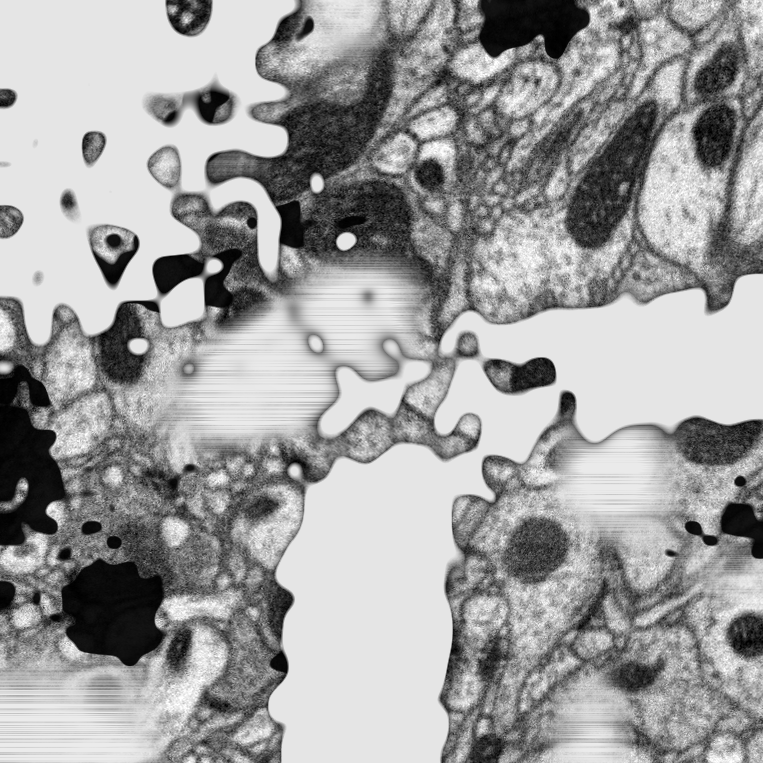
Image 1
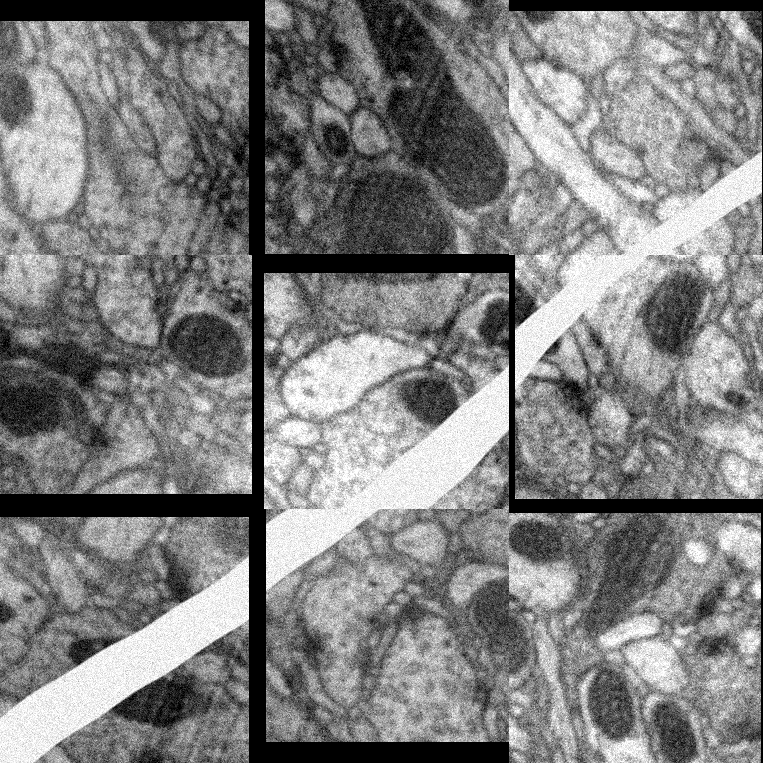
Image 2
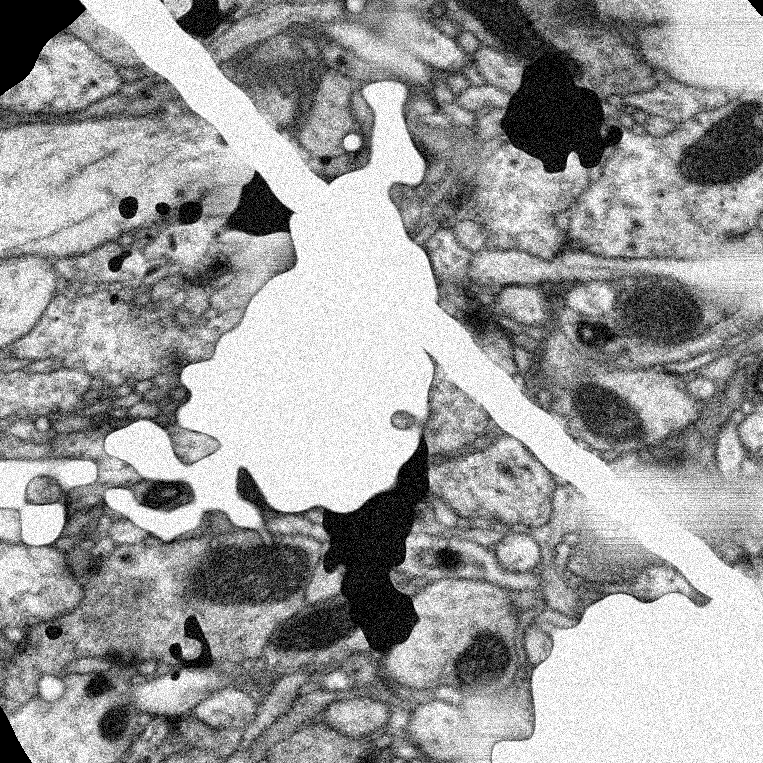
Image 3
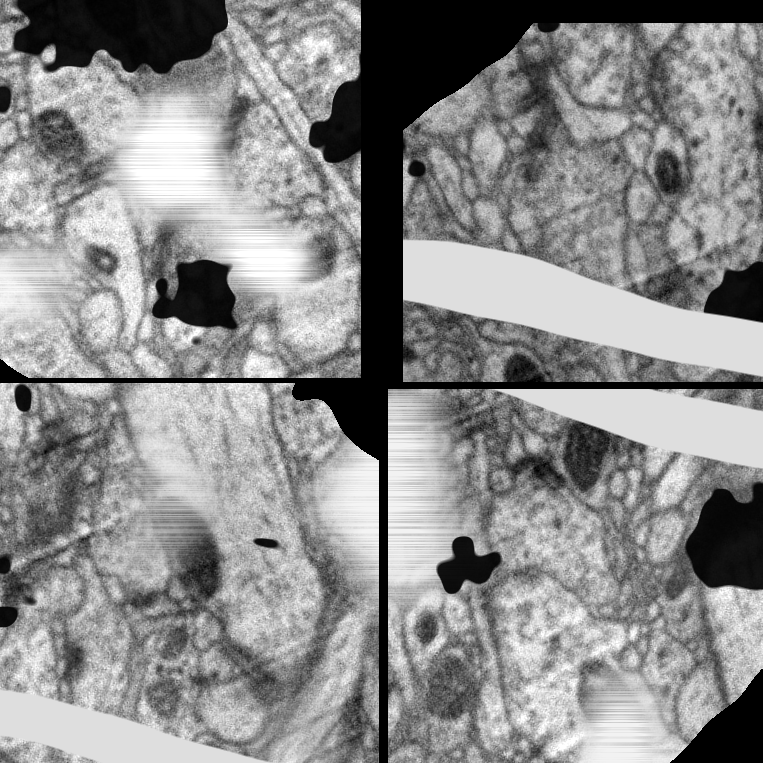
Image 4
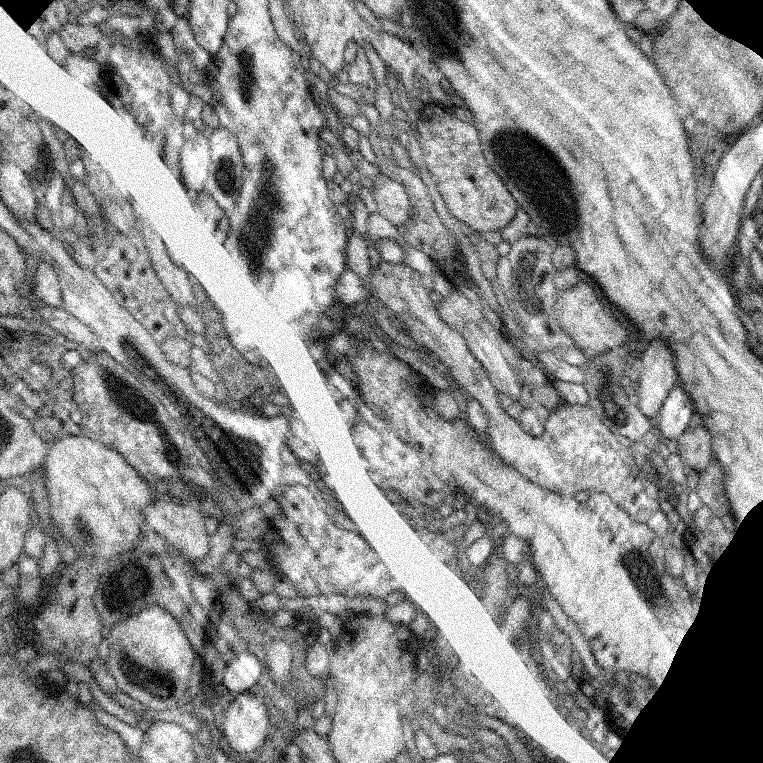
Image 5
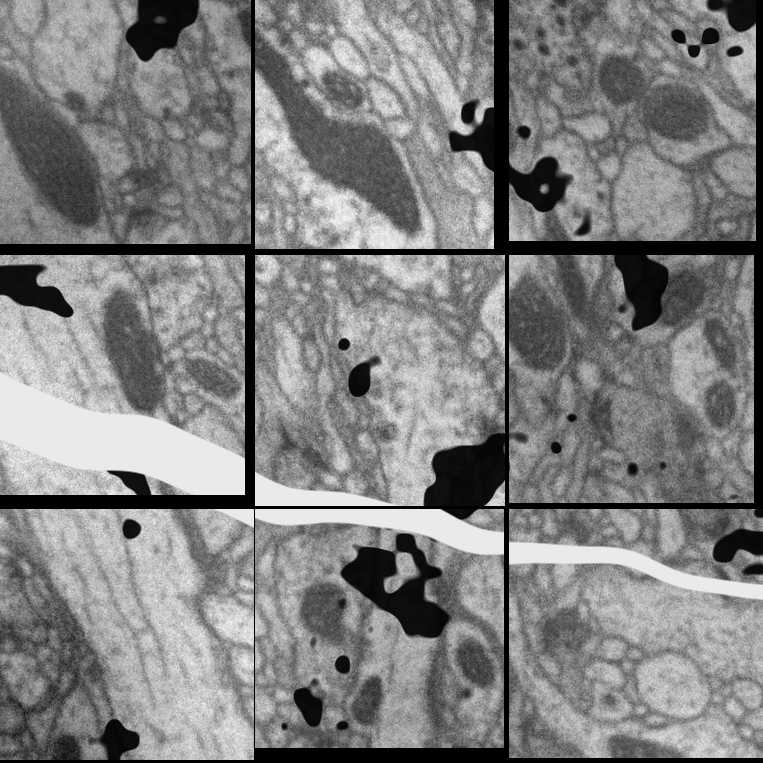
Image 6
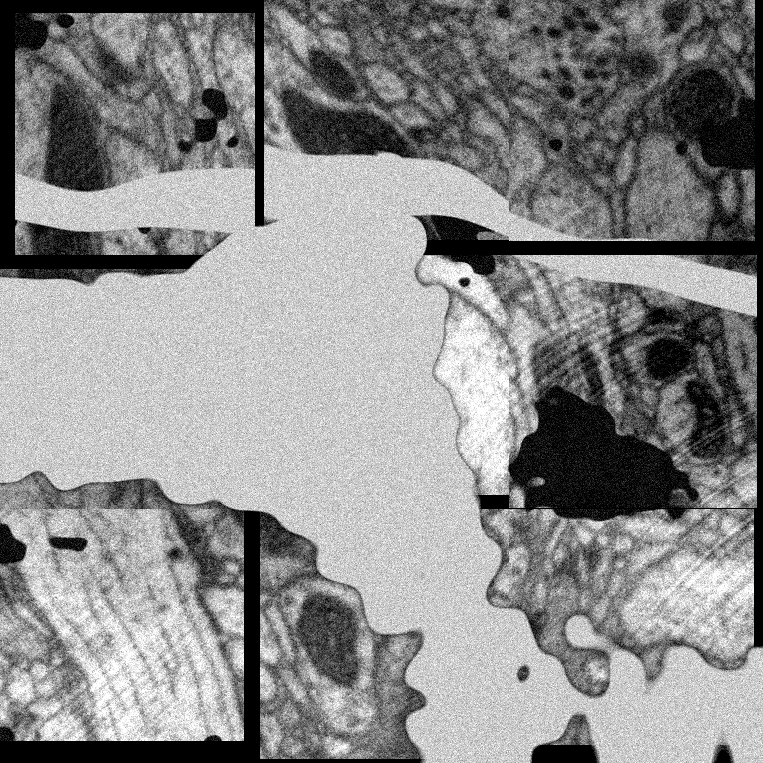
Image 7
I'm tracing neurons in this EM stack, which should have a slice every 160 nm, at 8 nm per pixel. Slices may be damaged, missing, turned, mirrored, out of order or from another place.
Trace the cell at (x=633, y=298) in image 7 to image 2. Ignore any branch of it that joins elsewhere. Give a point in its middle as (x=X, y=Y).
(x=609, y=419)

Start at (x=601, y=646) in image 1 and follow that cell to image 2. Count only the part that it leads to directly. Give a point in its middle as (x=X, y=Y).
(x=206, y=667)

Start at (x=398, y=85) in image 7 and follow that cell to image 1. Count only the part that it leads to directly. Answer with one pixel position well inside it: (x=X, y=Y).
(x=394, y=156)

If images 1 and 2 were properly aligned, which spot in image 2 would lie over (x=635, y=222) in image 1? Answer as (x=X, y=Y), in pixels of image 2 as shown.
(x=81, y=204)

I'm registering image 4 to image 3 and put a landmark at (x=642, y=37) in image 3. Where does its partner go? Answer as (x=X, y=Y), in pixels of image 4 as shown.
(x=723, y=635)

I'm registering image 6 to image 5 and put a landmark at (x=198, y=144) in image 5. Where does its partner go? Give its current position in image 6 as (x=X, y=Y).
(x=337, y=49)

